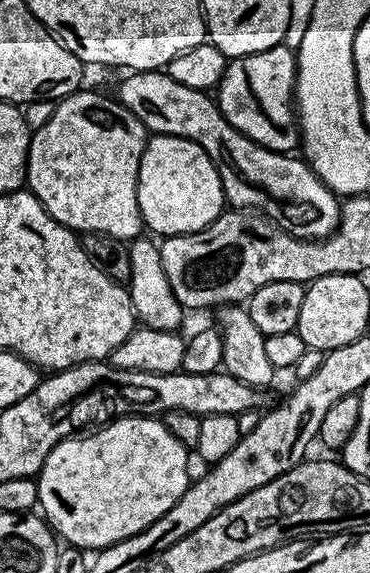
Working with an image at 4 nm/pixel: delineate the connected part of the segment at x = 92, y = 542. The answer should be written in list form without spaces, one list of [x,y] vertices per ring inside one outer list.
[[[127,415],[94,431],[94,435],[81,433],[57,443],[36,476],[37,501],[50,528],[62,540],[65,538],[66,544],[82,549],[109,547],[147,529],[183,497],[191,482],[190,448],[184,447],[179,437],[173,437],[160,418]]]

